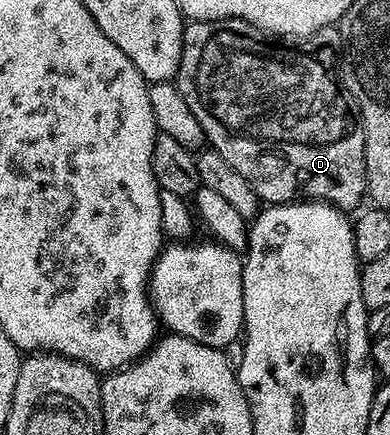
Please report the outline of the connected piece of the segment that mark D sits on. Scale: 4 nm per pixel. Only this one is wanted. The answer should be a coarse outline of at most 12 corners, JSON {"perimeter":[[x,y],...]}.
{"perimeter":[[189,21],[175,86],[269,205],[360,208],[336,26]]}

